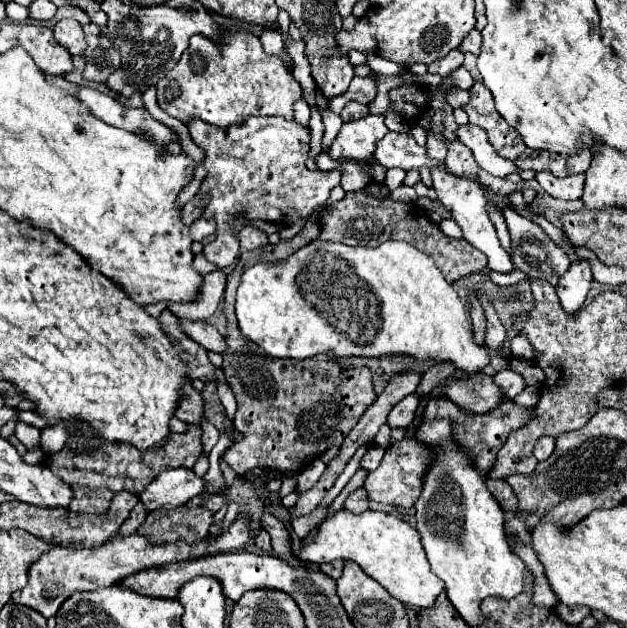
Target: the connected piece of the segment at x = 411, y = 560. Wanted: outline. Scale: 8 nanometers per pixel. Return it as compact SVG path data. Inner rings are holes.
M345 509L337 511L333 517L325 519L313 539L301 547L301 559L317 565L331 563L335 559L351 559L371 579L375 579L395 599L409 605L411 609L433 607L437 595L445 589L443 581L431 573L421 545L421 535L403 519L381 511L365 511L361 515Z

